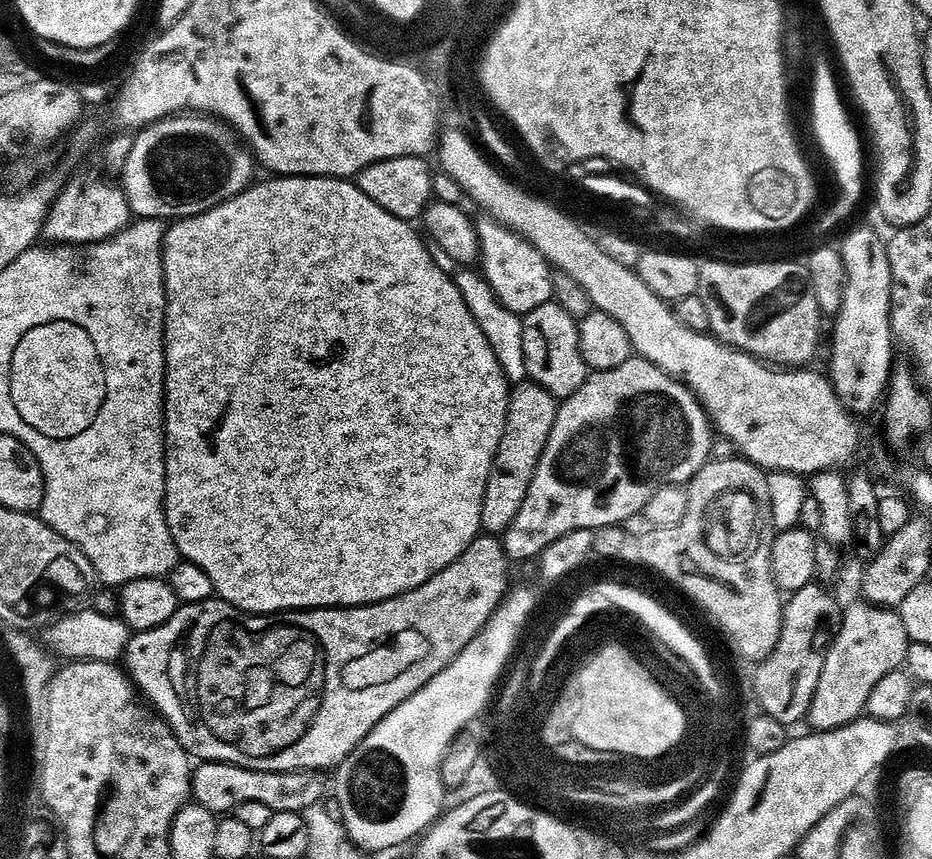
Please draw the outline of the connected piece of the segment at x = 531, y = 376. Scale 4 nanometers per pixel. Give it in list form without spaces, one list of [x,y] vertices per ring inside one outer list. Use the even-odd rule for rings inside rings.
[[[549,302],[530,310],[523,317],[522,351],[525,355],[527,379],[542,386],[558,402],[569,400],[588,380],[590,369],[582,354],[580,326],[562,306]]]

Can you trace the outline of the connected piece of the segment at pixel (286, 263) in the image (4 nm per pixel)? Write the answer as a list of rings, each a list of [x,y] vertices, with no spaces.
[[[282,176],[282,177],[279,177],[279,178],[268,178],[268,179],[272,179],[272,180],[268,180],[268,181],[266,181],[266,182],[265,182],[265,184],[260,184],[260,183],[261,183],[261,182],[256,182],[256,183],[253,183],[253,185],[252,185],[252,187],[251,187],[251,188],[248,188],[248,189],[246,189],[246,190],[245,190],[245,191],[244,191],[244,192],[243,192],[243,193],[242,193],[242,194],[238,194],[238,195],[237,195],[237,196],[235,196],[235,197],[234,197],[234,198],[230,198],[230,199],[229,199],[229,200],[227,200],[227,201],[226,201],[226,202],[222,202],[222,206],[214,206],[214,210],[210,210],[210,211],[209,211],[209,212],[207,212],[207,213],[206,213],[206,214],[198,214],[198,215],[197,215],[197,216],[191,216],[191,217],[190,217],[190,218],[186,218],[186,219],[185,219],[185,220],[178,220],[178,221],[175,221],[175,223],[173,223],[173,224],[172,224],[172,225],[171,225],[171,227],[169,227],[169,228],[168,228],[168,229],[167,229],[167,231],[165,231],[165,233],[164,233],[164,289],[165,289],[165,290],[166,290],[166,294],[167,294],[167,295],[168,295],[168,310],[167,310],[167,313],[166,313],[166,319],[165,319],[165,321],[164,321],[164,461],[165,461],[165,462],[166,462],[166,490],[165,490],[165,491],[164,491],[164,513],[165,513],[165,514],[166,514],[166,522],[167,522],[167,523],[168,523],[168,525],[169,525],[169,526],[170,526],[170,534],[171,534],[171,535],[172,535],[172,537],[173,537],[173,538],[174,538],[174,542],[175,542],[175,543],[176,543],[176,550],[177,550],[177,553],[179,553],[179,555],[180,555],[180,556],[181,556],[181,557],[183,557],[183,559],[184,559],[184,560],[185,560],[185,561],[187,561],[187,563],[189,563],[189,564],[193,564],[193,565],[194,565],[194,566],[202,566],[202,570],[206,570],[206,574],[207,574],[207,576],[208,576],[208,577],[209,577],[209,578],[210,578],[210,582],[214,582],[214,593],[215,593],[215,595],[216,595],[216,596],[217,596],[217,597],[219,597],[219,599],[220,599],[220,600],[221,600],[221,601],[223,601],[223,603],[225,603],[225,604],[232,604],[232,605],[234,605],[234,606],[235,606],[235,608],[238,608],[238,609],[240,609],[240,611],[241,611],[241,612],[250,612],[250,613],[252,613],[252,615],[254,615],[254,616],[270,616],[270,615],[273,615],[273,614],[275,614],[275,613],[278,613],[278,612],[295,612],[295,611],[297,611],[297,610],[311,610],[311,609],[313,609],[313,608],[362,608],[362,607],[364,607],[364,605],[366,605],[366,604],[380,604],[380,603],[381,603],[381,602],[382,602],[382,601],[383,601],[383,600],[389,600],[389,599],[390,599],[390,598],[394,598],[394,597],[395,597],[395,596],[401,596],[401,595],[402,595],[402,594],[406,594],[406,593],[407,593],[407,592],[409,592],[409,591],[410,591],[410,590],[414,590],[414,589],[415,589],[415,588],[417,588],[417,587],[418,587],[418,586],[422,586],[422,585],[423,585],[423,584],[424,584],[424,583],[426,583],[426,582],[427,582],[427,580],[429,580],[429,579],[430,579],[430,578],[434,578],[434,577],[435,577],[435,576],[437,576],[437,574],[439,574],[439,572],[441,572],[441,571],[442,571],[442,570],[446,570],[446,569],[447,569],[447,568],[448,568],[448,567],[450,567],[450,565],[451,565],[451,564],[452,564],[452,563],[453,563],[453,562],[455,562],[455,561],[456,561],[456,560],[457,560],[457,559],[458,559],[458,558],[459,558],[459,556],[460,556],[460,555],[461,555],[461,554],[462,554],[462,553],[464,553],[464,551],[466,551],[466,550],[467,550],[467,549],[468,549],[468,547],[470,547],[470,546],[471,546],[471,545],[472,545],[472,543],[474,543],[474,541],[476,541],[476,537],[477,537],[477,536],[479,536],[479,535],[481,535],[481,532],[482,532],[482,529],[481,529],[481,527],[480,527],[480,523],[481,523],[481,522],[482,522],[482,502],[483,502],[483,501],[484,501],[484,495],[485,495],[485,494],[486,494],[486,486],[487,486],[487,485],[488,485],[488,479],[489,479],[489,478],[490,478],[490,474],[491,474],[491,473],[492,473],[492,467],[493,467],[493,466],[494,466],[494,462],[495,462],[495,461],[496,461],[496,455],[497,455],[497,454],[498,454],[498,446],[499,446],[499,445],[500,445],[500,443],[501,443],[501,442],[502,442],[502,434],[503,434],[503,433],[504,433],[504,431],[505,431],[505,430],[506,430],[506,418],[507,418],[507,417],[508,417],[508,398],[509,398],[509,395],[510,395],[510,385],[509,385],[509,383],[508,383],[508,380],[507,380],[507,376],[506,376],[506,374],[505,374],[505,373],[504,373],[504,372],[503,372],[503,370],[502,370],[502,366],[500,366],[500,365],[499,365],[499,362],[498,362],[498,358],[497,358],[497,357],[496,357],[496,356],[495,356],[495,354],[494,354],[494,350],[492,350],[492,349],[491,349],[491,346],[490,346],[490,342],[488,342],[488,341],[487,341],[487,340],[486,340],[486,335],[484,335],[484,334],[482,334],[482,329],[481,329],[481,327],[480,327],[480,326],[478,326],[478,323],[477,323],[477,322],[475,322],[475,320],[474,320],[474,315],[472,315],[472,313],[471,313],[471,307],[470,307],[470,304],[469,304],[469,302],[468,302],[468,303],[467,303],[467,302],[466,302],[466,301],[464,301],[464,296],[463,296],[463,294],[462,294],[462,293],[460,293],[460,288],[459,288],[459,286],[458,286],[458,285],[456,285],[456,283],[457,283],[457,281],[456,281],[456,280],[455,280],[455,279],[453,279],[453,277],[450,277],[450,276],[447,276],[447,275],[446,275],[446,274],[442,274],[442,270],[438,270],[438,262],[434,262],[434,258],[430,258],[430,254],[429,254],[429,253],[428,253],[428,246],[427,246],[427,243],[425,243],[425,241],[424,241],[424,240],[423,240],[423,239],[422,239],[422,240],[421,240],[421,241],[420,241],[420,236],[419,236],[419,234],[418,234],[418,233],[416,233],[416,232],[415,232],[415,230],[414,230],[414,229],[412,229],[412,228],[415,228],[415,227],[413,227],[413,225],[412,225],[412,224],[411,224],[411,223],[409,223],[409,221],[406,221],[406,220],[399,220],[399,219],[398,219],[398,218],[394,218],[394,214],[390,214],[390,213],[389,213],[389,212],[387,212],[387,211],[386,211],[386,210],[382,210],[382,206],[378,206],[378,202],[370,202],[370,198],[366,198],[366,194],[362,194],[362,190],[361,190],[361,189],[360,189],[360,188],[358,188],[358,187],[356,187],[356,185],[355,185],[355,183],[352,183],[352,182],[349,182],[349,181],[348,181],[348,180],[347,180],[347,179],[344,179],[344,178],[333,178],[333,177],[331,177],[331,176]]]

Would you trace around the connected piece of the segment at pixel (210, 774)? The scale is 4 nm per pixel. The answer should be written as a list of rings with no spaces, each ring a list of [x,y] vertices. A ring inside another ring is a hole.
[[[205,761],[195,767],[192,776],[193,799],[200,807],[217,816],[235,811],[238,805],[262,804],[275,813],[304,814],[312,806],[319,805],[323,799],[325,777],[317,772],[266,772],[250,771],[232,764]]]

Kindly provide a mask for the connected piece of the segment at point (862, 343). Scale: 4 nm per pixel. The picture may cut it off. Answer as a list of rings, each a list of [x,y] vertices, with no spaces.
[[[872,229],[854,231],[840,249],[844,262],[844,300],[834,318],[836,324],[828,377],[840,404],[861,418],[883,401],[894,371],[892,275],[887,245]]]

